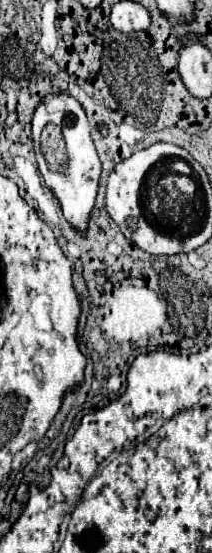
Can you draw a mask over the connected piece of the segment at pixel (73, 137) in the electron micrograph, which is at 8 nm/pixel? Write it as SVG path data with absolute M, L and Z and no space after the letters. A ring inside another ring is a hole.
M65 93L47 95L39 103L39 107L35 109L35 115L33 115L33 143L35 143L35 153L37 153L41 177L43 177L45 185L47 185L47 189L51 189L51 193L59 201L61 211L63 211L65 219L69 221L69 225L75 227L81 233L87 231L87 227L89 227L89 217L91 217L91 211L95 207L95 197L97 197L97 187L99 187L99 175L101 175L101 161L97 157L97 151L95 151L95 145L91 141L89 133L91 133L91 127L89 127L89 121L85 117L85 111L83 111L83 107L71 95L65 95ZM47 123L59 125L61 131L63 131L65 143L67 143L69 169L63 175L51 171L47 167L41 151L39 151L39 135L41 135L41 131L43 131L43 127Z

